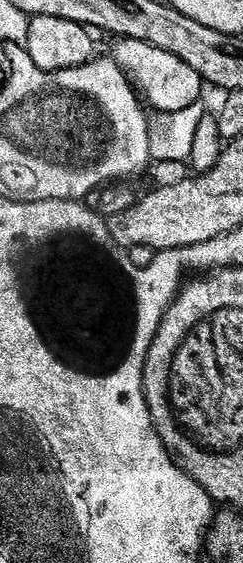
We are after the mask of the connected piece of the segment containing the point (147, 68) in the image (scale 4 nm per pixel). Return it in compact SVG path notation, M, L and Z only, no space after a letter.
M120 39L115 48L115 60L118 71L125 75L140 96L147 99L151 108L156 108L159 114L183 114L187 107L202 94L205 82L197 73L179 63L174 56L169 56L160 48L154 48L152 44L146 44L140 40Z

